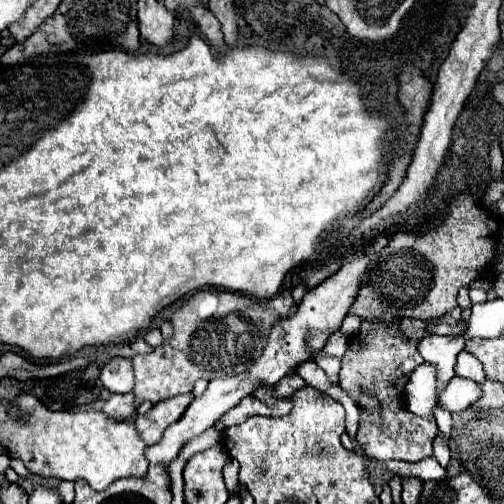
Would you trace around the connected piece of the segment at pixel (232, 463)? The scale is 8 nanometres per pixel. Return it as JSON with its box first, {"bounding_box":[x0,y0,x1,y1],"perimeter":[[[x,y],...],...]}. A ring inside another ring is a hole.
{"bounding_box":[223,457,239,497],"perimeter":[[[229,457],[223,469],[224,481],[230,497],[234,496],[237,490],[239,468],[237,460]]]}

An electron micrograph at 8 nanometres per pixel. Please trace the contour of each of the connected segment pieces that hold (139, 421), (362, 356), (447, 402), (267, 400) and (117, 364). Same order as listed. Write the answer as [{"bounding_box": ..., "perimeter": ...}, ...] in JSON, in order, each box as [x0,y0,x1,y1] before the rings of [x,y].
[{"bounding_box":[135,394,193,446],"perimeter":[[[177,394],[173,398],[157,402],[149,412],[137,414],[135,428],[143,438],[143,442],[147,446],[159,442],[163,436],[163,430],[183,416],[191,400],[193,400],[193,394]]]},{"bounding_box":[339,318,437,462],"perimeter":[[[396,318],[391,324],[363,320],[359,334],[349,342],[341,360],[339,384],[349,392],[359,408],[365,410],[361,416],[361,430],[355,438],[371,458],[419,462],[433,454],[431,442],[437,434],[435,418],[415,416],[403,402],[403,390],[409,374],[423,364],[423,358],[417,352],[417,342],[427,336],[425,326],[425,322],[411,318]]]},{"bounding_box":[439,376,481,414],"perimeter":[[[453,376],[449,386],[445,386],[443,392],[439,394],[439,402],[441,402],[441,406],[445,406],[447,412],[455,414],[455,412],[465,410],[479,396],[481,396],[481,390],[479,390],[477,382],[461,378],[461,376]]]},{"bounding_box":[253,386,277,408],"perimeter":[[[259,386],[259,390],[255,390],[253,396],[257,400],[261,400],[263,404],[267,404],[269,408],[275,408],[275,402],[277,402],[277,398],[275,398],[275,386]]]},{"bounding_box":[101,358,133,392],"perimeter":[[[111,358],[101,368],[101,382],[111,392],[131,392],[133,388],[133,362],[129,358]]]}]

